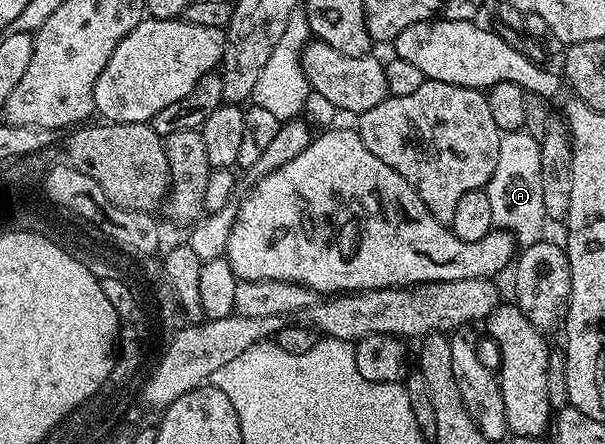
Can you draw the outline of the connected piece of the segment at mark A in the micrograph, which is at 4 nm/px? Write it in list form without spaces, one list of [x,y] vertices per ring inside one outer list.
[[[524,129],[506,131],[499,145],[499,165],[489,178],[487,190],[491,197],[494,228],[510,231],[518,244],[542,242],[541,230],[547,226],[543,207],[543,186],[540,180],[540,142]]]

